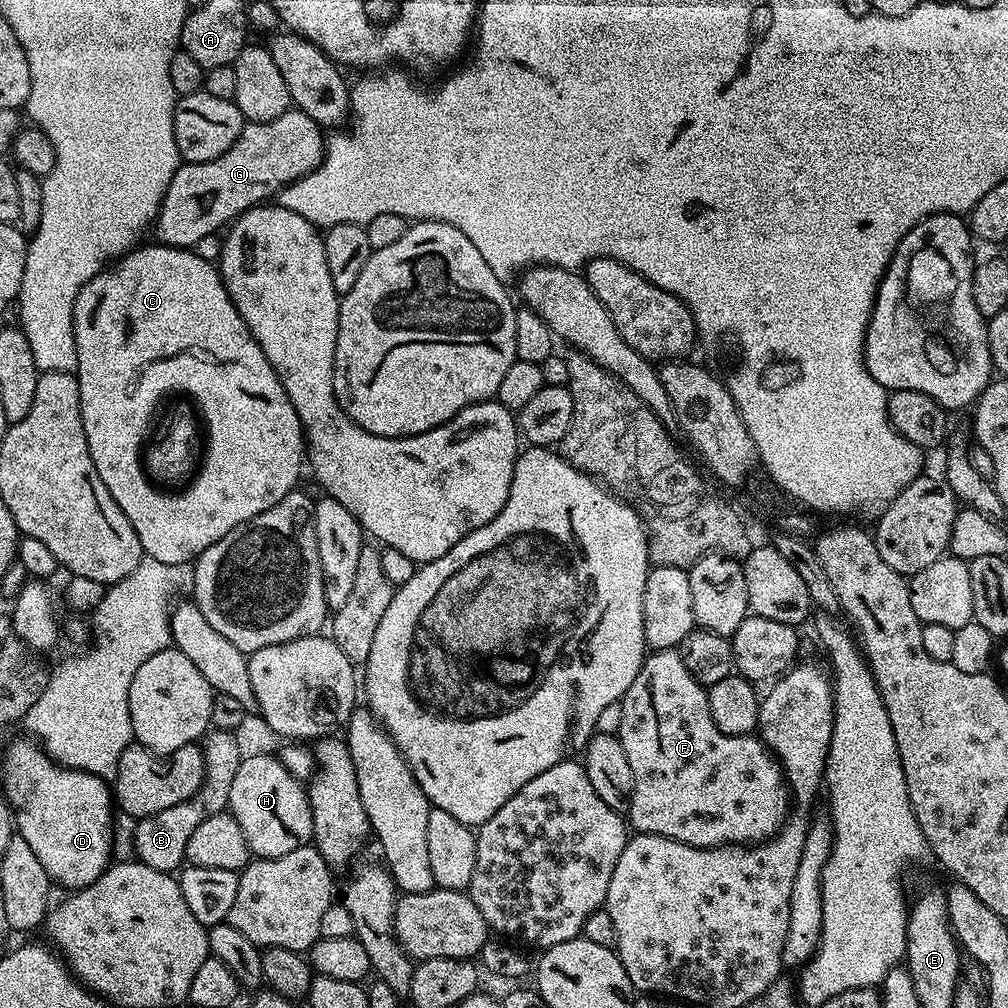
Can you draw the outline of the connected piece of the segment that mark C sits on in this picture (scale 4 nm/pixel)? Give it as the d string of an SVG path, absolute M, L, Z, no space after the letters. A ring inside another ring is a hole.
M151 242L145 248L141 246L133 247L124 253L107 269L105 278L97 278L86 282L78 290L78 298L74 302L74 342L78 350L78 362L74 373L78 386L80 387L80 409L82 410L82 430L86 430L86 446L90 446L90 458L94 462L94 470L98 470L98 478L106 482L106 490L118 502L122 514L130 518L130 526L138 534L138 542L142 542L144 555L147 559L166 562L167 564L178 564L181 566L195 561L214 542L226 538L230 530L250 522L250 518L258 518L262 510L270 510L270 506L278 506L286 494L290 494L297 487L300 480L300 471L306 468L306 445L304 442L304 425L301 424L278 374L274 374L274 366L262 354L262 346L250 334L242 314L234 306L234 302L229 298L228 291L224 285L224 279L220 277L220 269L215 263L203 260L200 256L195 256L195 251L186 248L169 248L167 244ZM168 387L188 388L195 396L205 403L205 412L211 423L212 437L210 443L210 454L207 465L201 474L197 484L188 493L178 498L165 498L156 490L155 483L142 471L139 466L138 442L141 441L141 431L146 423L146 418L158 406L158 398L161 391Z

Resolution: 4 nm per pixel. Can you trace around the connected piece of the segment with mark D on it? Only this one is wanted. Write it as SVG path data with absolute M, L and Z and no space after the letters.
M31 738L16 740L4 752L4 788L2 795L14 809L17 833L30 845L30 850L38 857L38 862L46 866L46 874L53 885L60 884L64 890L89 888L112 860L112 834L114 819L114 792L109 781L101 776L83 772L77 768L65 768L57 764L37 741Z

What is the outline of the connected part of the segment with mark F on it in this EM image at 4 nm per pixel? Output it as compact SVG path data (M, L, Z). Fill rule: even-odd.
M657 648L645 655L644 664L638 670L638 678L634 678L634 682L630 682L630 690L626 690L620 705L622 706L622 726L618 735L622 742L622 750L626 750L626 759L630 761L630 771L634 774L634 790L632 791L632 801L628 803L626 809L626 820L637 833L646 836L665 836L699 848L723 848L729 844L751 846L771 840L774 833L788 819L790 793L788 781L784 778L784 769L780 767L779 760L772 755L769 748L764 747L764 742L759 735L731 736L722 734L722 730L718 730L718 726L714 726L714 718L710 718L710 702L705 685L697 682L694 674L690 674L690 670L686 670L676 648Z

